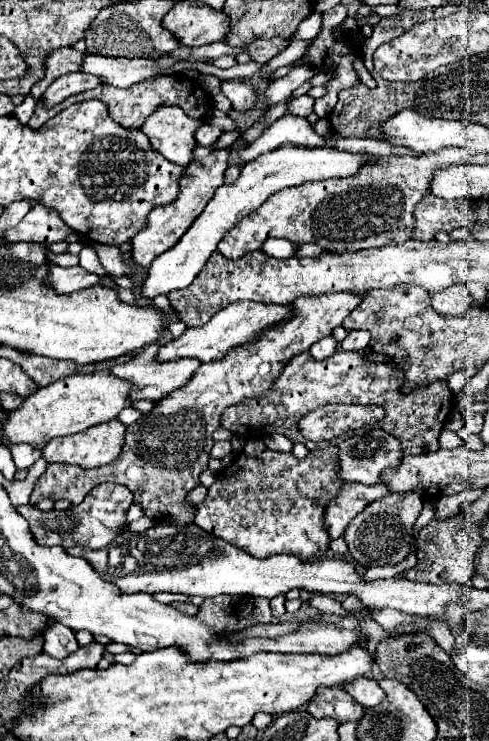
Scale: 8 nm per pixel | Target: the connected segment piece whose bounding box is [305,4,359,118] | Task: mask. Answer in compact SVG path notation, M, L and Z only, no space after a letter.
M343 4L331 8L331 10L327 10L327 12L323 12L323 30L321 30L321 34L313 40L313 44L309 46L309 50L307 50L307 54L305 54L307 62L309 62L313 68L317 68L317 70L327 70L327 72L333 72L333 74L335 74L335 78L325 86L325 88L327 88L327 96L315 100L315 114L317 114L319 118L325 118L325 116L335 108L335 104L337 104L337 94L339 94L341 90L351 88L353 84L359 82L359 78L357 78L357 74L355 74L355 70L353 70L353 60L357 58L357 50L355 50L351 44L347 44L345 34L339 30L339 24L345 20L345 16L347 16L347 8L345 8Z

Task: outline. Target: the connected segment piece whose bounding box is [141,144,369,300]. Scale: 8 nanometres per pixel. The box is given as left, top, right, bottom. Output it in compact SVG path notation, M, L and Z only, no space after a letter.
M283 144L267 154L261 154L253 162L245 164L241 170L241 176L233 184L223 184L217 188L215 196L209 200L201 216L191 224L191 228L183 234L183 238L157 256L153 264L149 266L147 278L141 288L141 296L147 300L153 300L159 294L167 294L173 290L187 288L195 276L203 270L207 264L209 256L217 250L219 240L239 224L241 218L245 218L249 212L259 208L269 196L283 188L293 188L305 182L315 182L315 180L327 180L327 178L345 178L353 176L361 170L361 166L369 164L369 160L361 154L351 154L339 148L331 146L321 146L321 148L307 148L307 146L295 146L295 144Z

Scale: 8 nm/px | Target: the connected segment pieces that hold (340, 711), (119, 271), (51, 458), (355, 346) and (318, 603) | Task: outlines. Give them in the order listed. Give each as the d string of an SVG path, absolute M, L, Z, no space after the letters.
M319 688L309 700L307 710L317 720L333 718L339 724L357 722L363 716L363 708L343 688Z
M87 242L89 246L93 246L93 250L97 252L103 268L111 274L111 276L125 276L133 272L133 266L123 258L121 250L117 246L109 246L109 244L93 244Z
M109 420L81 434L51 440L43 448L43 458L51 464L63 462L81 468L97 468L113 462L121 454L123 438L125 424L119 420Z
M351 330L343 342L337 344L337 350L341 352L359 352L369 346L371 334L365 330Z
M311 596L311 600L309 600L309 604L313 606L313 608L317 608L319 612L323 612L323 614L335 614L335 616L339 616L339 618L345 618L345 616L351 616L353 612L347 612L339 602L335 602L331 596Z

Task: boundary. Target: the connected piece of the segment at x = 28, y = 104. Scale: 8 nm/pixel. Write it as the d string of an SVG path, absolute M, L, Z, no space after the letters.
M27 94L25 100L23 100L23 104L19 104L19 106L15 108L15 118L21 120L23 124L27 124L29 118L33 116L33 110L35 110L35 98L33 98L31 94Z

